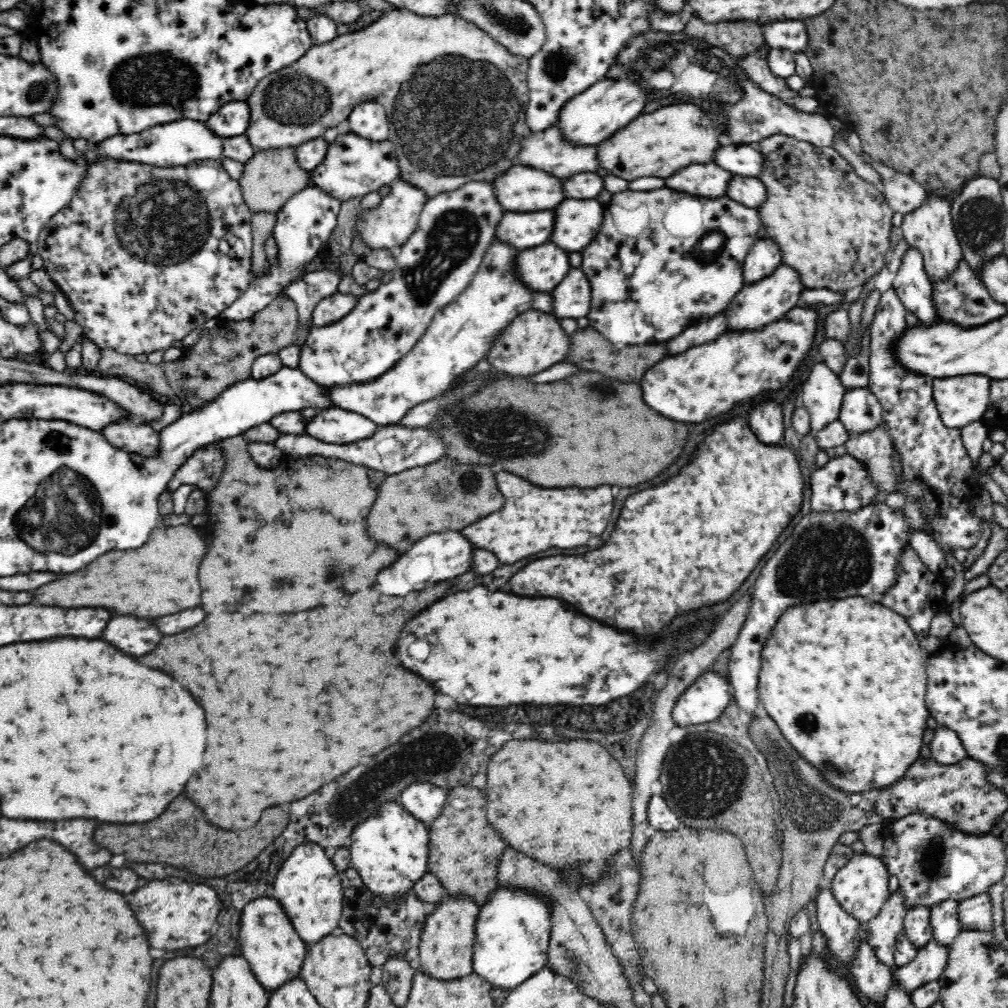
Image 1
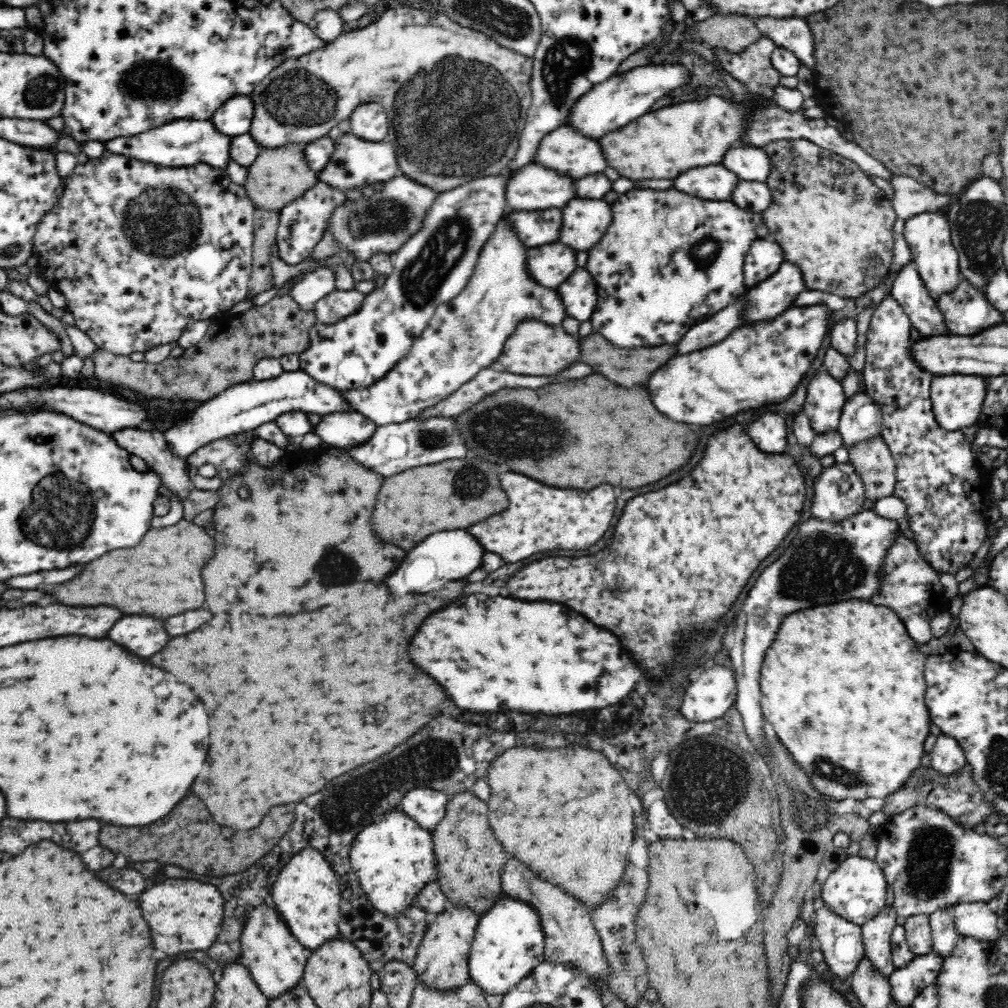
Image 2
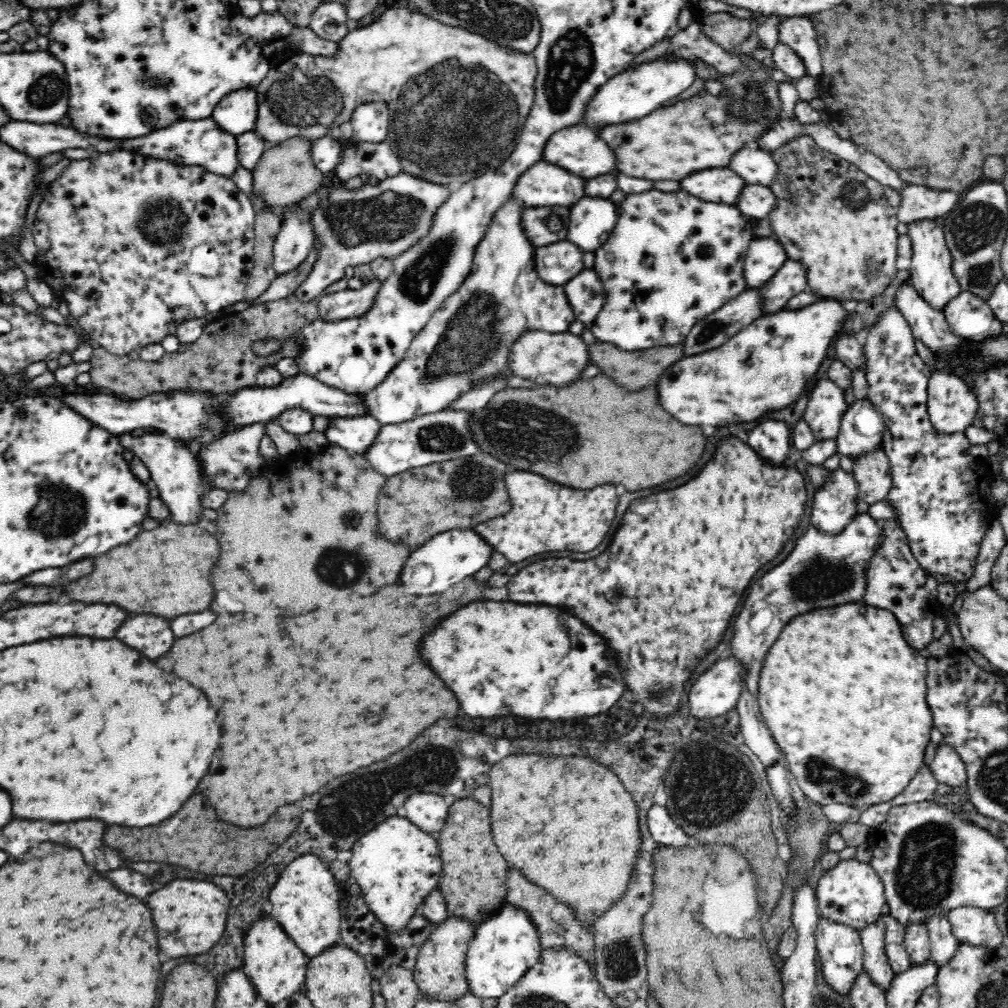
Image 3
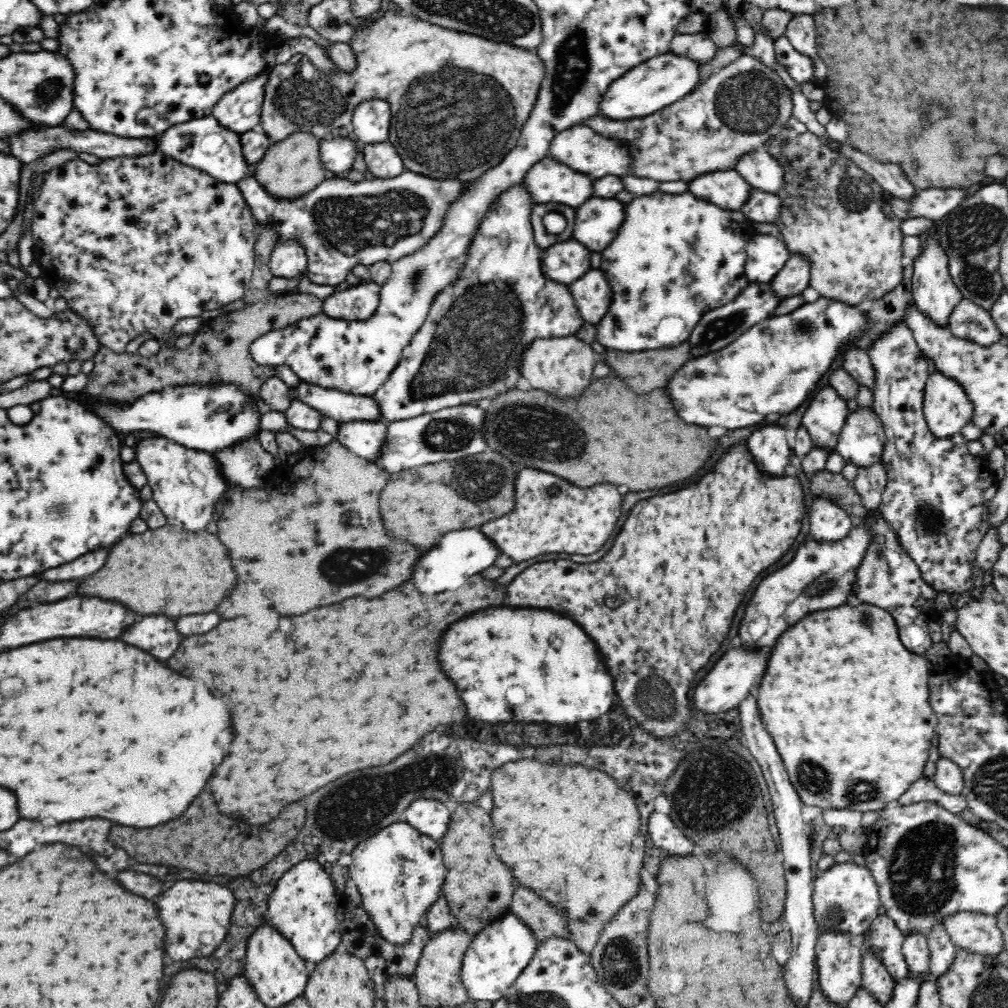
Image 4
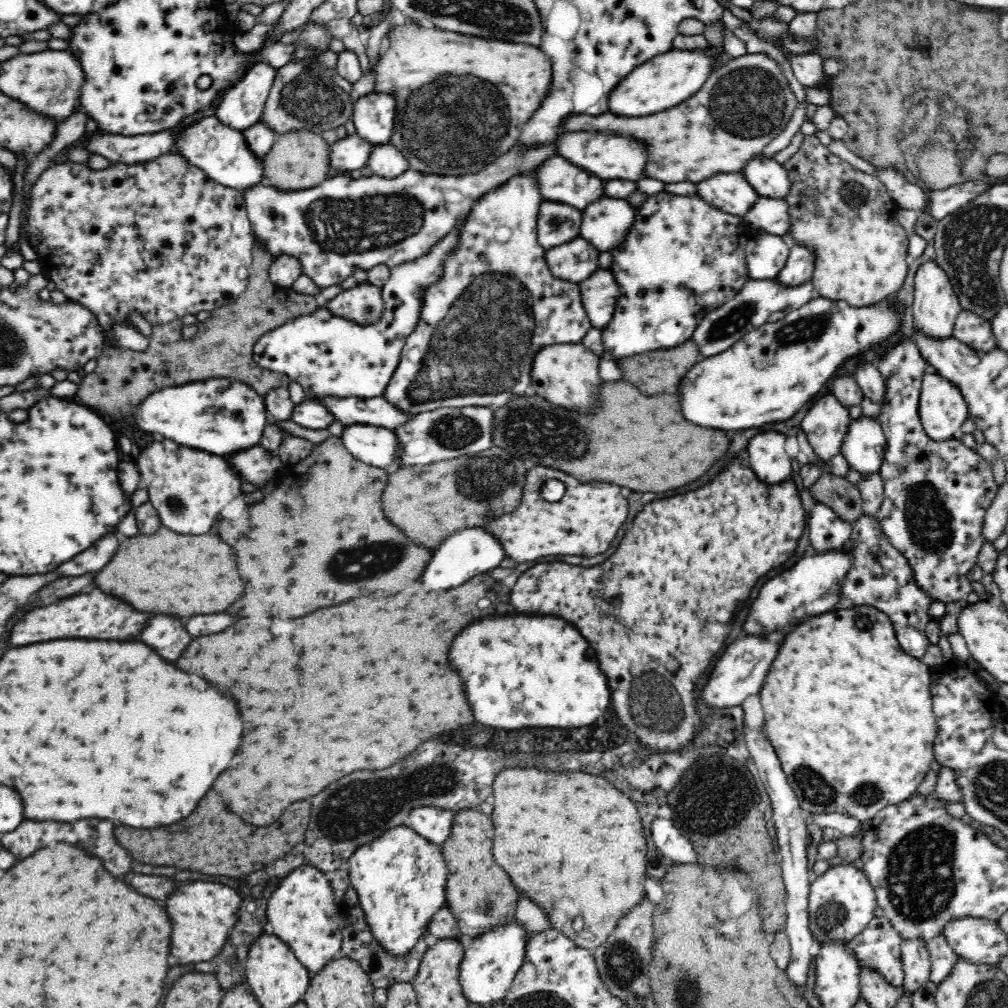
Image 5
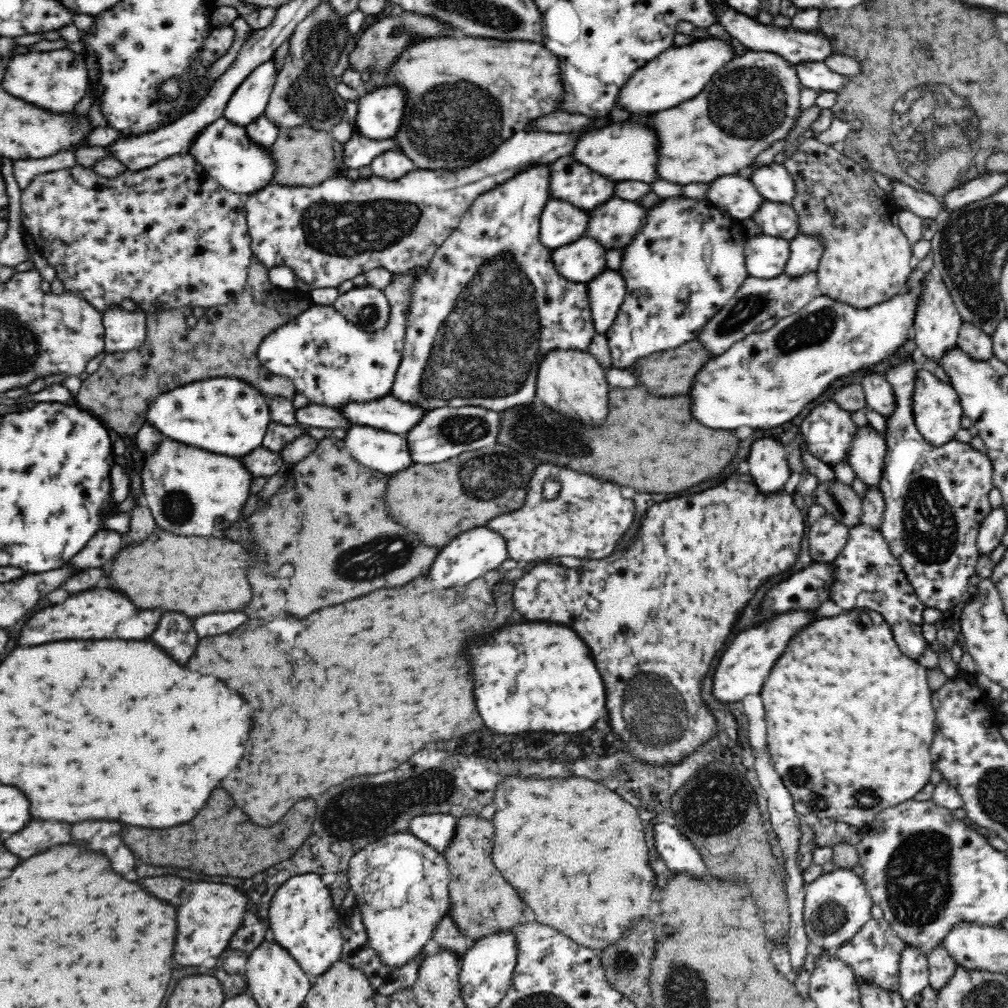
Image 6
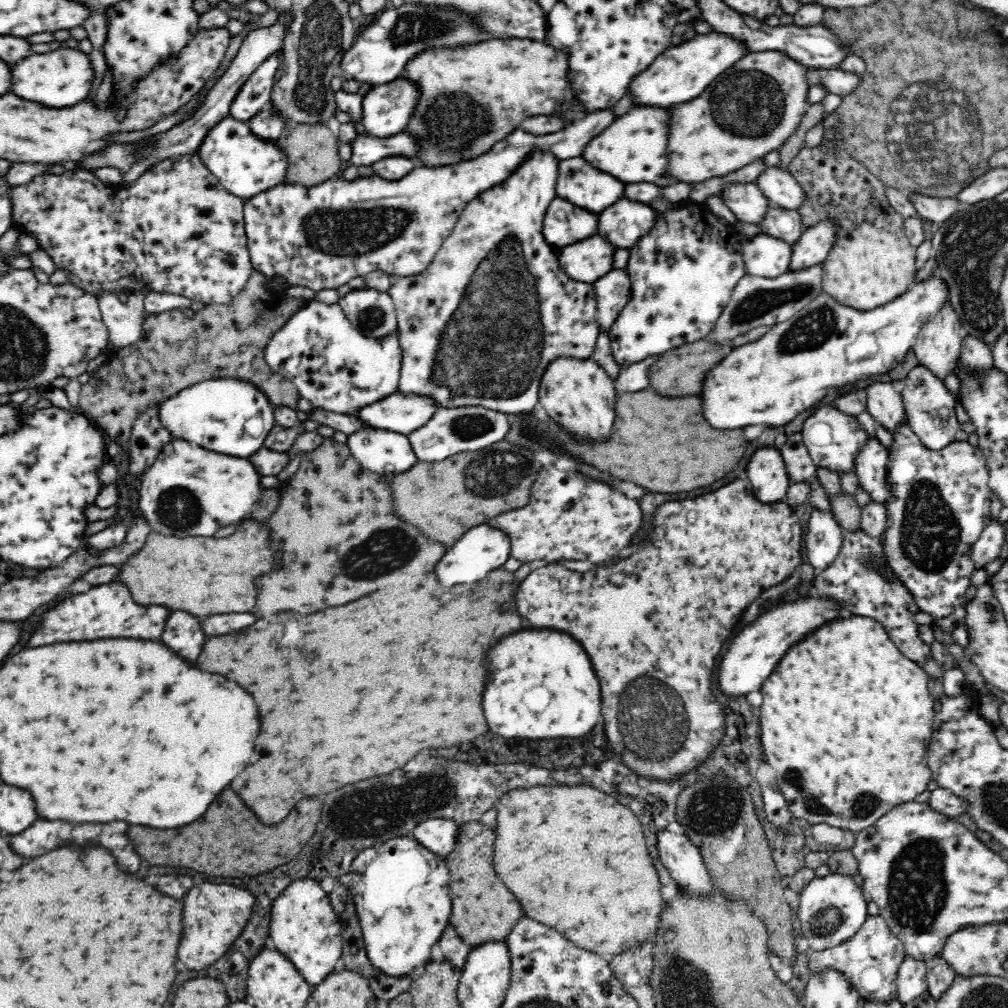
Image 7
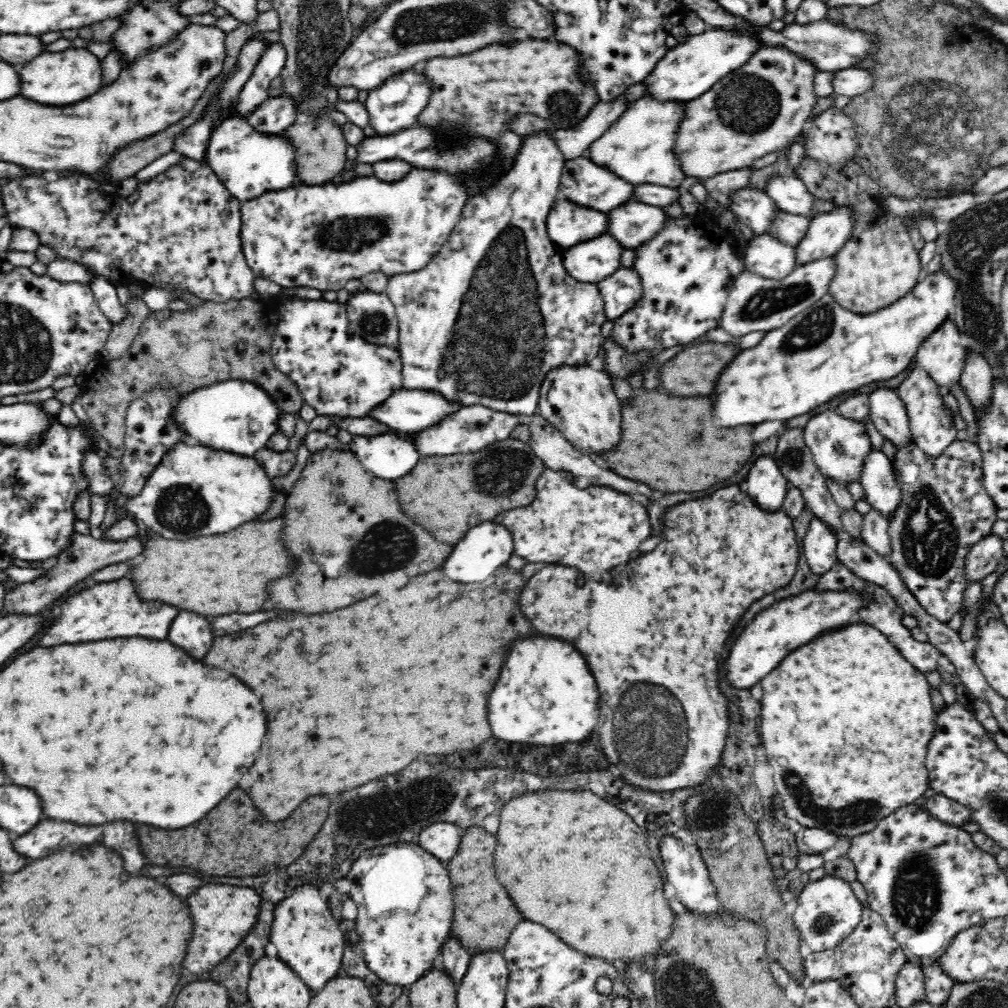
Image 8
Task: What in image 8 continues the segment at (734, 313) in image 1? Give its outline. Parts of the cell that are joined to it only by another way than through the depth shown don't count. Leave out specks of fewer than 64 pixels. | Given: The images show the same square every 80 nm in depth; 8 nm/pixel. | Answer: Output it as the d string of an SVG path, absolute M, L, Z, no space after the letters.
M836 206L834 210L815 215L810 218L808 232L803 236L798 246L795 246L797 264L808 264L812 260L834 257L851 237L855 227L857 212L849 206Z

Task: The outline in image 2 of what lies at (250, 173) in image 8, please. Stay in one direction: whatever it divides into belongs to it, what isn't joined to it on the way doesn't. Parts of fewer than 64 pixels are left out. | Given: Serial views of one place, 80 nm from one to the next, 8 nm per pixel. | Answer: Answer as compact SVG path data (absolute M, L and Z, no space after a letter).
M190 119L170 122L136 137L116 138L104 141L103 144L105 150L110 152L161 166L194 166L196 163L204 163L212 168L226 171L228 162L232 161L231 140L232 136L220 133L214 127L212 120Z

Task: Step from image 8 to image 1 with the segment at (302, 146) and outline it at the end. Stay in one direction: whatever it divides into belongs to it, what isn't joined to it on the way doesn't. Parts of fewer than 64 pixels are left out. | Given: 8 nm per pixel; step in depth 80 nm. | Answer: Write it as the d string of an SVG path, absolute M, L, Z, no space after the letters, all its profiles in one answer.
M296 146L256 151L255 155L244 165L243 173L238 181L242 187L244 201L254 213L277 213L292 196L312 185L309 171L304 170L297 163Z

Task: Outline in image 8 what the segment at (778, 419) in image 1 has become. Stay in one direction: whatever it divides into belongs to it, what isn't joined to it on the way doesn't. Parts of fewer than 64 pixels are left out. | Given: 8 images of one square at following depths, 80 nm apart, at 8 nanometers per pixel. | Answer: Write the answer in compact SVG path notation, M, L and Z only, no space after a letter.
M762 456L754 462L748 474L748 496L760 509L768 513L780 510L789 489L774 457Z

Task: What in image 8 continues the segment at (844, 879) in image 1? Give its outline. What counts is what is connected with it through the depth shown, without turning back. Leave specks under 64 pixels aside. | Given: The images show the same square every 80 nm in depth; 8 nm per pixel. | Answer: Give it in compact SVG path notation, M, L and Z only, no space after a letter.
M825 876L816 881L809 881L802 889L791 920L812 953L817 953L836 948L860 922L862 908L850 883L840 878Z

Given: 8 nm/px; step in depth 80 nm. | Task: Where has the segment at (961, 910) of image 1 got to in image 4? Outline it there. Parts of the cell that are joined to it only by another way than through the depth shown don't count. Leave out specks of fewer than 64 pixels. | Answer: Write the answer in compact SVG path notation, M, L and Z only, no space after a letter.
M956 913L943 920L944 929L958 950L997 957L1005 950L1003 932L997 925L997 917L980 913Z

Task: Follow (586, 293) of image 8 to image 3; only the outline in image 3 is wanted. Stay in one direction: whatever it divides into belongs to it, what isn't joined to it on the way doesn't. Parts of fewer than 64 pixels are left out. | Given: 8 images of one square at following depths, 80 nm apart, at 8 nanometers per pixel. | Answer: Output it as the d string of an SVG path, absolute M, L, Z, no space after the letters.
M512 194L511 198L496 210L484 236L474 248L470 272L462 280L458 290L444 298L440 308L432 314L424 329L412 339L404 358L392 369L384 382L373 391L362 395L367 411L380 421L380 424L396 424L414 420L423 414L440 412L464 393L471 392L472 387L481 387L486 381L496 377L505 379L512 375L508 366L512 345L517 338L530 330L549 334L570 332L570 325L577 320L576 315L569 305L565 288L544 282L537 273L537 247L528 238L523 225L525 208L523 202L518 201Z

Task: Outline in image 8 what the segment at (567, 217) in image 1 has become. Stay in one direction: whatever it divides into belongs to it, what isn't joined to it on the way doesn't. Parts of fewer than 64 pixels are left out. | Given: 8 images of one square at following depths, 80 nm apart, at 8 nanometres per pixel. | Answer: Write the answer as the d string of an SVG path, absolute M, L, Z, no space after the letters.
M627 202L622 208L612 210L608 232L626 249L637 249L652 240L667 227L671 217L659 206L648 206L643 202Z

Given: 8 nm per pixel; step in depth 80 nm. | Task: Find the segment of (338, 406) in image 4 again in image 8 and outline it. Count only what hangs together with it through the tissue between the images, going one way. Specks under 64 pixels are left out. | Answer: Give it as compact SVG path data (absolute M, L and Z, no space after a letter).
M402 389L388 397L380 407L376 407L372 416L392 429L419 433L438 425L462 406L435 390Z

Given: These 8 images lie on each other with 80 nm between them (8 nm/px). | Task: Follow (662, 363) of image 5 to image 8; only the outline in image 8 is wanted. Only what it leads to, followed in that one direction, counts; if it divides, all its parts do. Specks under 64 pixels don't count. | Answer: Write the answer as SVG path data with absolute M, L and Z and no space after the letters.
M701 343L688 347L673 359L666 361L661 368L661 390L676 396L700 396L712 394L719 376L727 369L744 348L734 343Z

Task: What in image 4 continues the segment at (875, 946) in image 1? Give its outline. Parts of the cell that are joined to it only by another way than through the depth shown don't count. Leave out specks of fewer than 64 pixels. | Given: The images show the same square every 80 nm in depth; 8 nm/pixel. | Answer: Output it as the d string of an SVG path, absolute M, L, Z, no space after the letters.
M868 949L863 951L863 961L861 966L861 987L874 997L882 1007L892 998L895 987L894 979L884 968L884 963Z

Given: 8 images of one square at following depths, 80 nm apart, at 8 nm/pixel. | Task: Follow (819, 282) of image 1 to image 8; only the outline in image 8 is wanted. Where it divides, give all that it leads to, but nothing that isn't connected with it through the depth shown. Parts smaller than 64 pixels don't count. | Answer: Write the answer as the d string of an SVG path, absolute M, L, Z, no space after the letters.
M808 157L801 161L800 168L795 172L806 184L808 191L814 197L813 214L834 210L836 206L849 206L857 215L851 237L846 244L835 254L835 270L829 286L829 293L837 300L843 309L851 310L856 314L872 314L881 308L890 306L906 296L918 284L923 267L918 249L913 245L910 233L902 225L900 217L896 217L885 205L885 198L880 195L879 186L857 161L850 161L843 169L836 169L830 165L820 165Z

